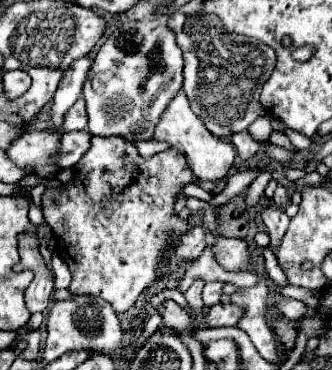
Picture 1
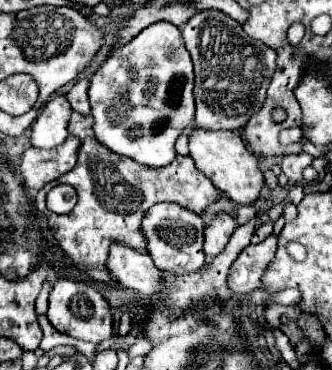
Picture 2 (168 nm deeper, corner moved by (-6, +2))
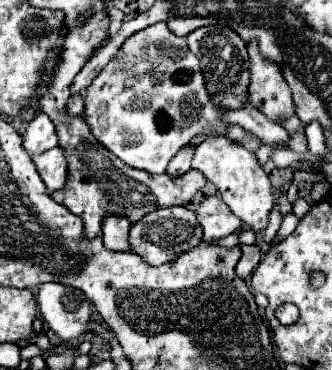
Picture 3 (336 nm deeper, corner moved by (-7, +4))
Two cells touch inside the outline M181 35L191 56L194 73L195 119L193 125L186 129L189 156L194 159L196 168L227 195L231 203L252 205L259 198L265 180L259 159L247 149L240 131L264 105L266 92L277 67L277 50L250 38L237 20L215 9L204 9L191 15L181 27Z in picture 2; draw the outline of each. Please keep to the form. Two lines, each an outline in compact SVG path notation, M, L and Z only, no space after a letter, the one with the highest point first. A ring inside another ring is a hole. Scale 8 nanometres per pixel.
M215 9L191 15L181 27L181 35L193 62L193 125L212 131L240 133L264 105L277 67L277 50L250 38L237 20Z
M190 125L186 130L189 156L194 159L196 168L227 195L231 203L252 205L259 198L265 180L259 159L247 149L242 135L232 131L212 131L195 125Z

